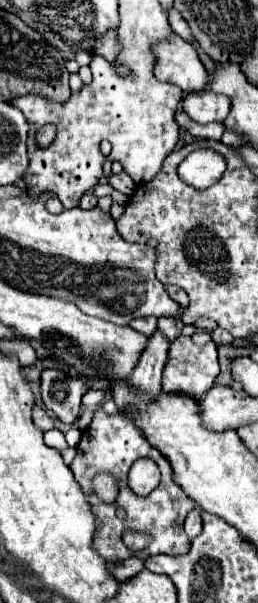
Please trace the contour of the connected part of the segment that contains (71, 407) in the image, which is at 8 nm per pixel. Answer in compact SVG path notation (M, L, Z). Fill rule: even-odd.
M60 369L42 371L42 403L62 423L74 423L80 413L80 399L90 391L86 377L70 377Z

